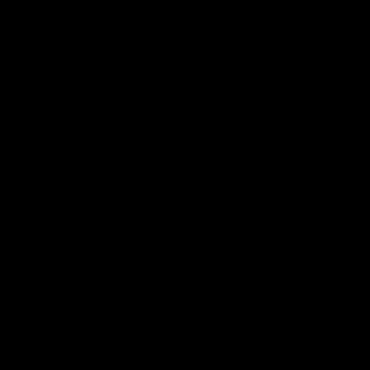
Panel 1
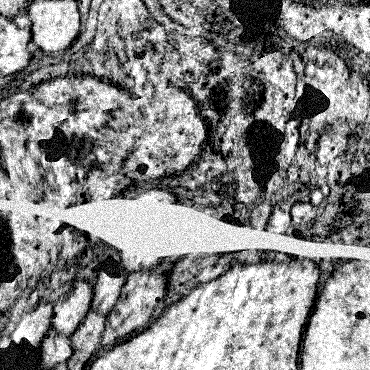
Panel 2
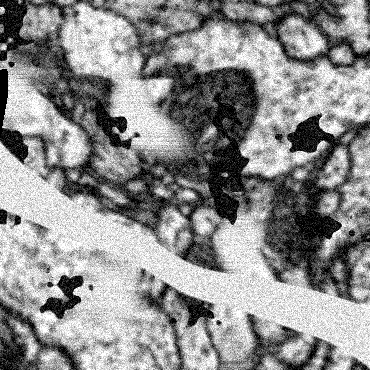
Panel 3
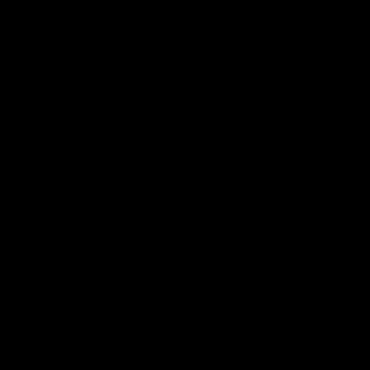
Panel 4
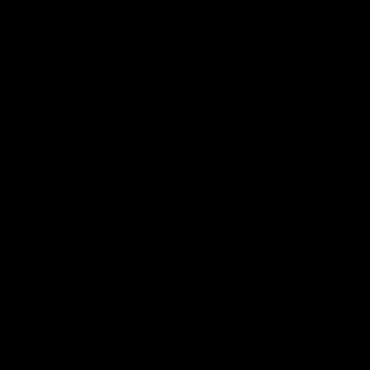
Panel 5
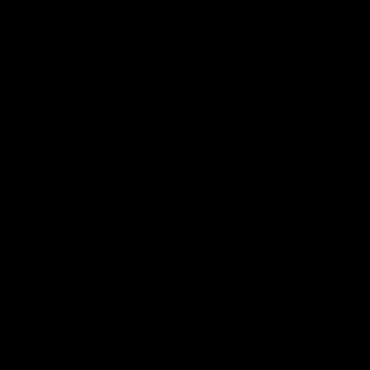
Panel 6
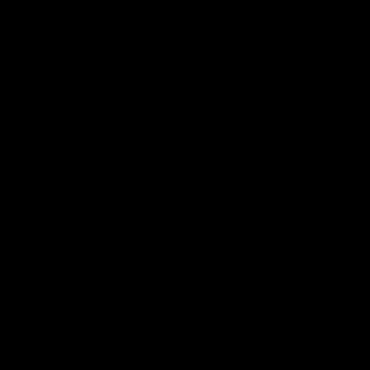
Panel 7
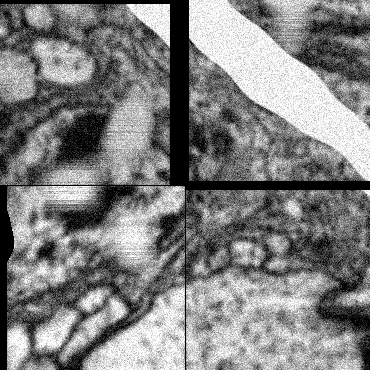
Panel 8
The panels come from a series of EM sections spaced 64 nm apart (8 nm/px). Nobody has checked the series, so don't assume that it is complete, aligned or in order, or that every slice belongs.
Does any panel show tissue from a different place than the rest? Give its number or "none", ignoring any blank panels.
3

